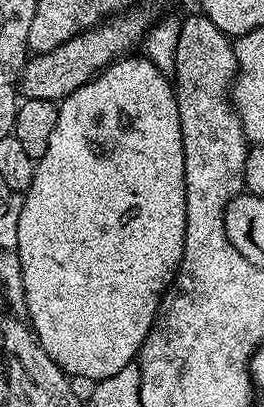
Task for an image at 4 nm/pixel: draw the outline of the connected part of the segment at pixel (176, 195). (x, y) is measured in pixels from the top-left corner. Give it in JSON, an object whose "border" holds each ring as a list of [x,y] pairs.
{"border":[[[134,53],[117,63],[110,64],[101,75],[90,80],[80,89],[61,100],[58,109],[56,129],[52,129],[52,141],[48,149],[37,160],[32,177],[32,185],[24,192],[21,200],[17,252],[20,269],[24,273],[25,314],[34,329],[44,353],[60,365],[60,369],[71,377],[79,375],[82,379],[97,381],[120,373],[128,364],[139,358],[144,341],[152,329],[158,308],[174,274],[182,260],[184,233],[186,232],[186,166],[184,165],[184,145],[180,133],[180,113],[174,89],[167,72],[161,71],[151,59]]]}

